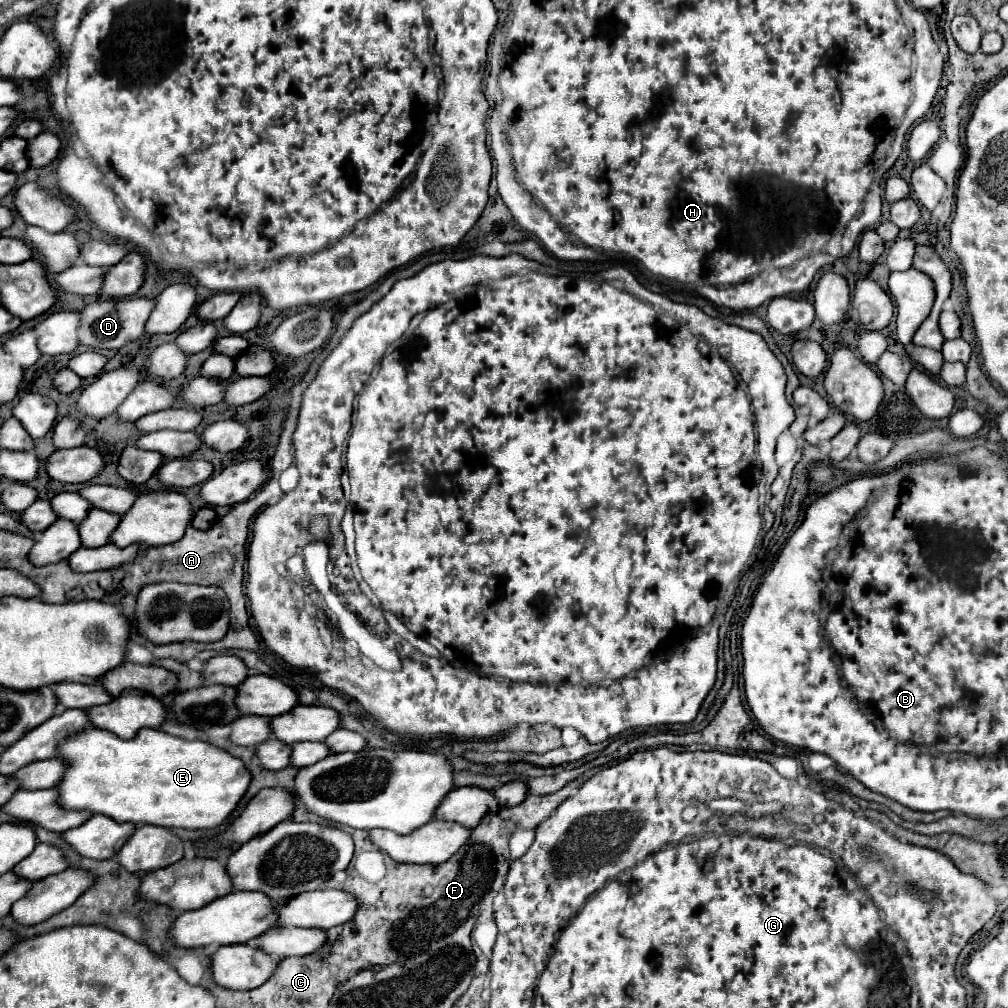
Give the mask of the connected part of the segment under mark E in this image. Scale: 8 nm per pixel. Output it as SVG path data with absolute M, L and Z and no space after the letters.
M86 728L80 736L72 736L60 746L60 756L68 762L68 772L58 784L60 804L68 810L90 810L94 814L104 814L116 822L134 822L134 824L156 824L166 828L184 828L184 826L212 826L218 828L224 824L230 814L236 810L244 792L248 790L248 770L244 762L226 750L202 742L202 740L184 740L162 730L142 728L136 738L122 740L116 734L100 728Z

